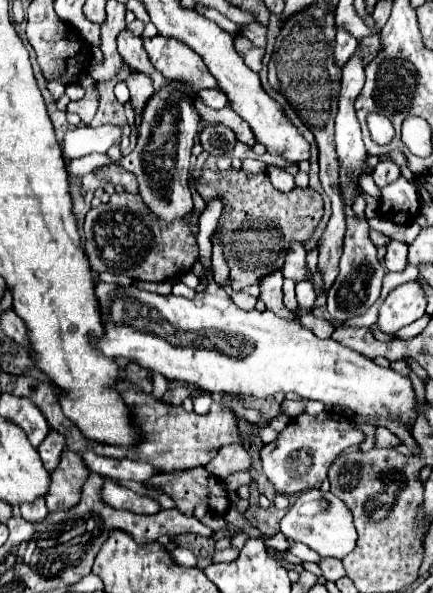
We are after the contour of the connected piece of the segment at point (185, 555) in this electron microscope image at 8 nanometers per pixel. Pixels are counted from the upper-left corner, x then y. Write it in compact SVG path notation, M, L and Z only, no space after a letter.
M177 547L171 555L173 555L173 561L183 565L183 567L195 567L195 563L197 563L195 555L189 549L183 549L183 547Z

